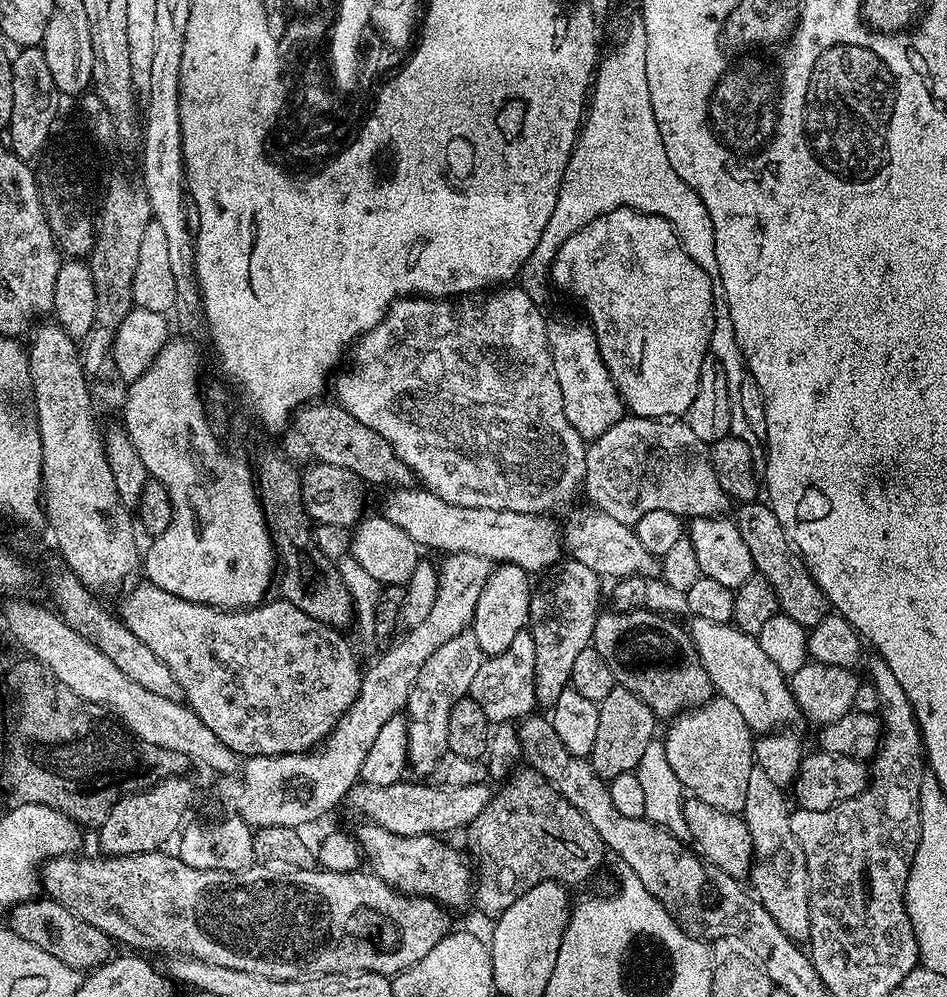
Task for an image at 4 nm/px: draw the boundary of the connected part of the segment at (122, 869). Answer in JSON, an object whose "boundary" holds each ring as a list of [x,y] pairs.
{"boundary":[[[168,850],[135,852],[132,856],[84,855],[55,856],[43,865],[42,888],[47,899],[66,906],[82,922],[98,926],[114,942],[129,944],[129,949],[165,948],[168,954],[193,956],[214,962],[214,966],[246,970],[246,974],[271,980],[325,972],[376,972],[391,978],[424,960],[453,927],[449,909],[437,900],[398,892],[368,870],[331,872],[265,860],[237,872],[223,872],[186,866]]]}

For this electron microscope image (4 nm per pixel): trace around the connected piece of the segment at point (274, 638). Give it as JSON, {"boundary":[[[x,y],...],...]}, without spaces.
{"boundary":[[[141,582],[137,588],[130,589],[121,598],[120,609],[118,609],[120,621],[128,627],[130,634],[134,634],[134,638],[142,638],[142,642],[146,642],[146,646],[150,646],[150,650],[156,657],[162,658],[162,662],[166,662],[166,666],[170,666],[170,674],[174,674],[174,682],[178,682],[183,703],[192,708],[194,714],[198,714],[198,718],[202,718],[202,722],[206,722],[206,726],[210,726],[210,730],[214,730],[218,742],[225,744],[230,751],[236,753],[237,757],[240,758],[253,755],[284,755],[291,752],[307,752],[309,749],[315,748],[331,734],[335,724],[346,714],[347,708],[351,706],[359,694],[362,668],[356,665],[356,656],[352,653],[351,646],[344,641],[345,633],[310,618],[310,614],[302,614],[302,610],[298,610],[298,606],[294,606],[289,600],[272,599],[265,599],[261,603],[252,605],[251,608],[237,608],[235,610],[211,608],[209,604],[195,604],[186,598],[178,598],[158,586]]]}

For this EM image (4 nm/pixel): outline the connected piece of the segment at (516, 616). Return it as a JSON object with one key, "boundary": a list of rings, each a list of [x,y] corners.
{"boundary":[[[500,562],[489,571],[482,592],[478,594],[470,625],[470,630],[485,657],[497,656],[502,650],[506,650],[506,646],[514,640],[515,635],[525,631],[533,587],[530,573],[522,570],[522,566]]]}

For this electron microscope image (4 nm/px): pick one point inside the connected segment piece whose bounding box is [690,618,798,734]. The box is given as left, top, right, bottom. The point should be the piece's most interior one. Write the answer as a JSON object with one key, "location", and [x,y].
{"location":[739,670]}

